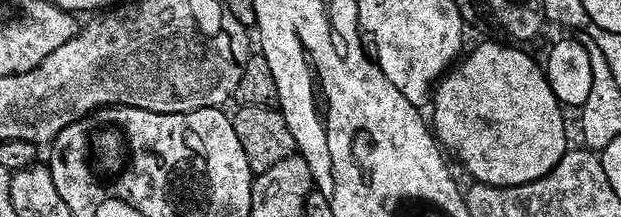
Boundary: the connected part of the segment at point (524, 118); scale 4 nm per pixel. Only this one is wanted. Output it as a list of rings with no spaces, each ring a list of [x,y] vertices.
[[[486,41],[483,45],[478,45],[470,54],[467,52],[449,71],[443,73],[440,80],[434,85],[432,90],[432,106],[434,105],[434,121],[432,117],[432,132],[443,150],[458,153],[458,157],[462,160],[462,165],[468,172],[474,176],[475,182],[483,185],[523,185],[524,183],[532,183],[536,179],[540,179],[544,175],[548,175],[548,171],[552,171],[552,167],[556,167],[556,163],[560,163],[562,156],[566,154],[568,142],[566,142],[566,121],[562,118],[564,106],[558,102],[556,95],[552,91],[552,87],[546,78],[545,68],[541,64],[538,65],[525,53],[525,48],[519,47],[514,43],[506,43],[510,45],[501,45],[498,41]]]

